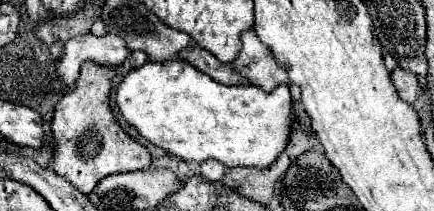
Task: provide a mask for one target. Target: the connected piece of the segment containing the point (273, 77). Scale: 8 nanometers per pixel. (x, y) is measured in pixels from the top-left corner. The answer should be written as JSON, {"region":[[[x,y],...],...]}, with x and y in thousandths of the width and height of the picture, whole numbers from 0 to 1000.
{"region":[[[581,137],[558,156],[558,261],[539,280],[535,327],[548,327],[558,365],[608,431],[627,431],[645,393],[668,393],[659,336],[631,289],[631,270],[622,270],[622,232],[604,213]]]}

